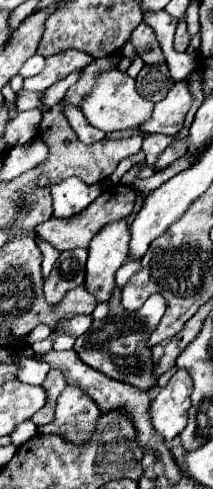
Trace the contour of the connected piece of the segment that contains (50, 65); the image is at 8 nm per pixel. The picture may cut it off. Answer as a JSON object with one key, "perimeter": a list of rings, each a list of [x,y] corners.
{"perimeter":[[[78,50],[60,52],[56,56],[46,58],[46,68],[40,74],[36,74],[36,76],[26,78],[22,88],[28,90],[28,92],[44,92],[46,88],[50,88],[52,84],[56,84],[58,80],[64,80],[74,70],[86,68],[92,60],[94,58],[86,56],[86,52],[78,52]]]}

